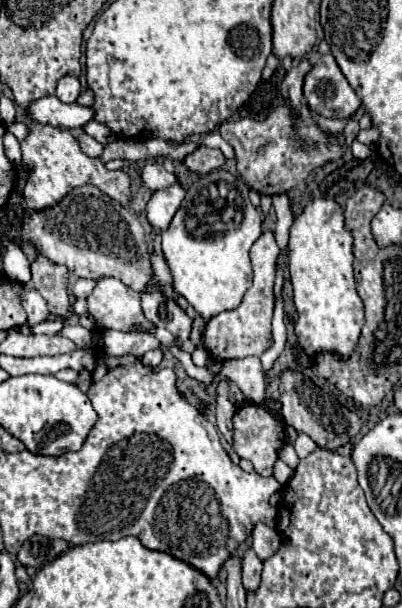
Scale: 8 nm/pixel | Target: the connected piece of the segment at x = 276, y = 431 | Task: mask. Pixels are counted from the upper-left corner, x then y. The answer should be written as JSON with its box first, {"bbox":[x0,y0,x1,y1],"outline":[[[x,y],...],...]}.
{"bbox":[232,404,284,476],"outline":[[[256,404],[238,408],[238,412],[234,414],[232,446],[240,458],[246,458],[254,464],[254,470],[260,476],[272,476],[272,466],[278,458],[278,450],[282,448],[282,444],[284,444],[284,426],[274,414]]]}

